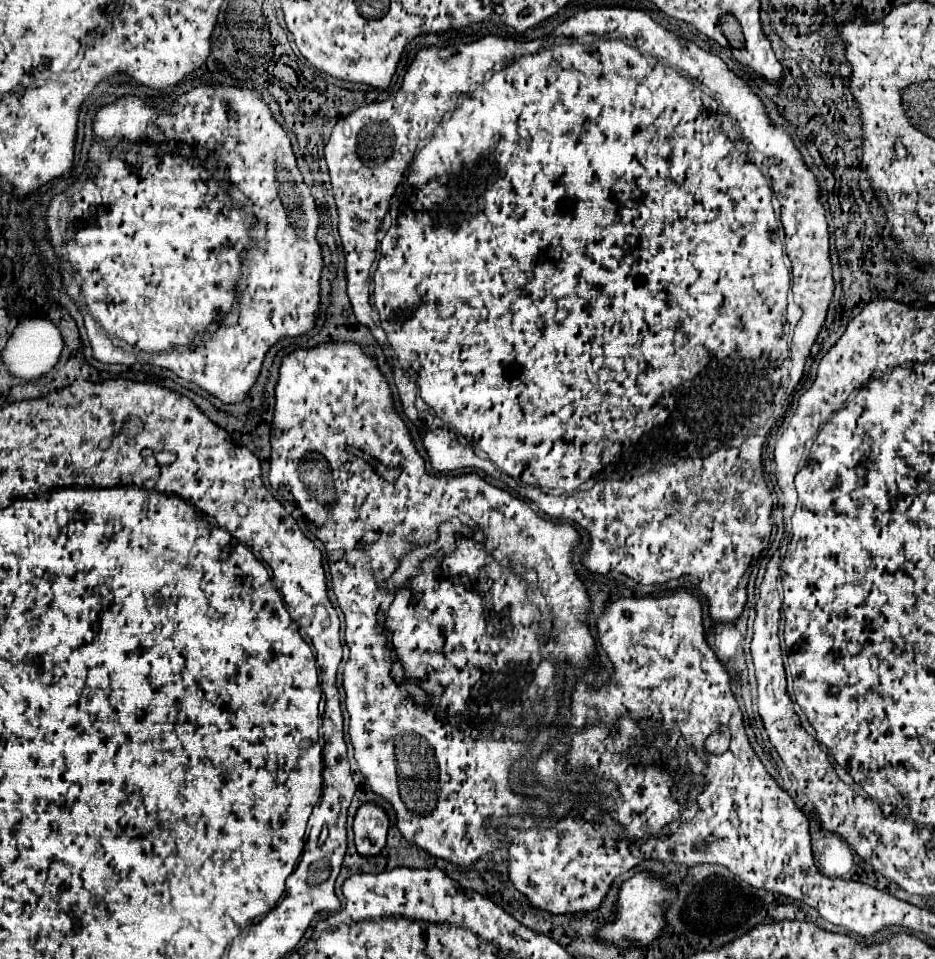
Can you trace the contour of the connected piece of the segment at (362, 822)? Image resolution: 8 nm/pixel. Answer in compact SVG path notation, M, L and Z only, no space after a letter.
M373 803L361 805L353 821L355 845L359 855L367 859L377 857L385 847L387 829L389 829L389 817L379 805Z

